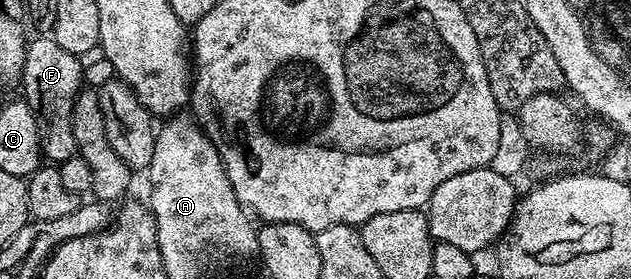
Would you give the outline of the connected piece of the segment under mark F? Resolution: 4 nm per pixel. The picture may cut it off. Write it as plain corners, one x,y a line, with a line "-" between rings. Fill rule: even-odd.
38,35
26,46
24,71
20,78
20,86
26,94
26,105
34,112
36,127
40,135
40,147
43,158
47,162
57,163
64,159
72,159
78,153
78,144
72,135
72,111
79,93
84,88
82,74
84,68
79,61
79,54
64,51
53,36

